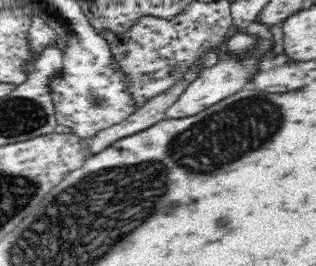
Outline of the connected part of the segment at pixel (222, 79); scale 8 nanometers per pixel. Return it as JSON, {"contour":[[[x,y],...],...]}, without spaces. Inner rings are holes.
{"contour":[[[251,23],[242,29],[256,39],[256,46],[250,54],[245,54],[240,58],[229,58],[227,54],[220,53],[220,57],[215,65],[205,68],[184,90],[183,93],[172,103],[166,111],[166,117],[169,119],[191,117],[197,115],[200,111],[215,105],[218,101],[229,97],[231,94],[243,90],[249,86],[251,75],[255,75],[257,67],[259,67],[259,59],[271,51],[273,48],[273,35],[271,34],[271,26],[265,23]]]}

